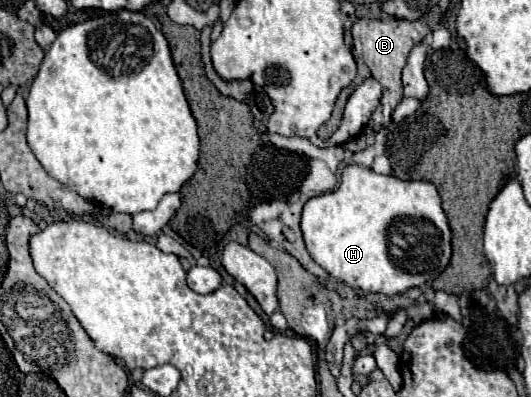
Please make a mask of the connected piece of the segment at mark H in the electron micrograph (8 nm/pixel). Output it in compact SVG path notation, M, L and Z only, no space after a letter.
M347 166L337 190L311 198L303 208L303 238L311 258L343 286L373 294L395 296L433 282L451 260L451 228L441 208L441 198L431 182L405 182L395 176L381 176L365 166Z

